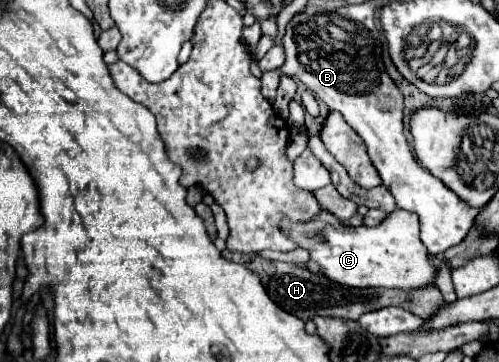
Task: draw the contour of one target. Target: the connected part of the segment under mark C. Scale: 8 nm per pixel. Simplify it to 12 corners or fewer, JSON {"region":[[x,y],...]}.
{"region":[[391,211],[343,227],[287,223],[321,273],[347,287],[421,289],[437,267],[419,219]]}

